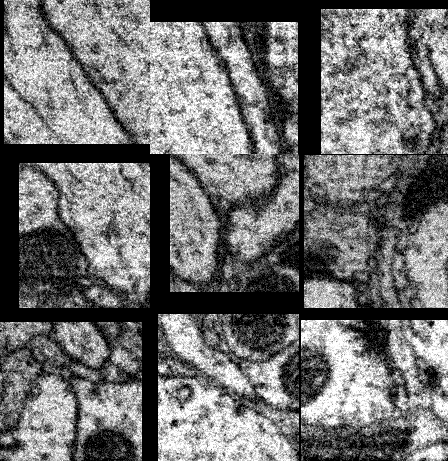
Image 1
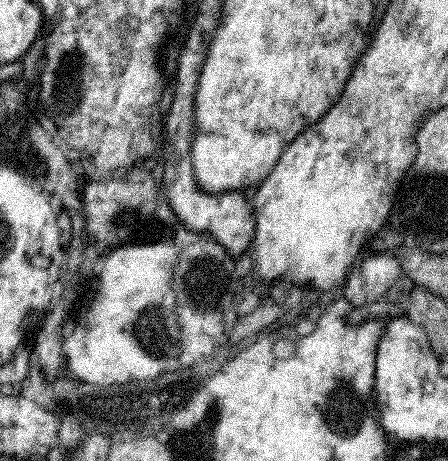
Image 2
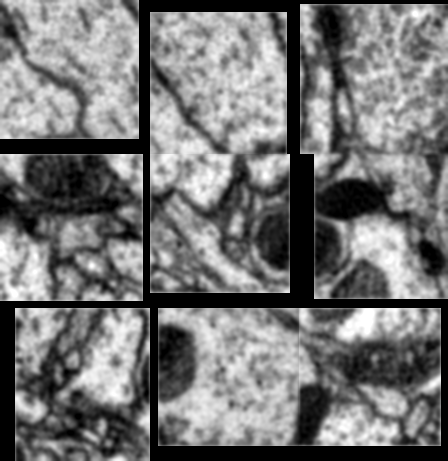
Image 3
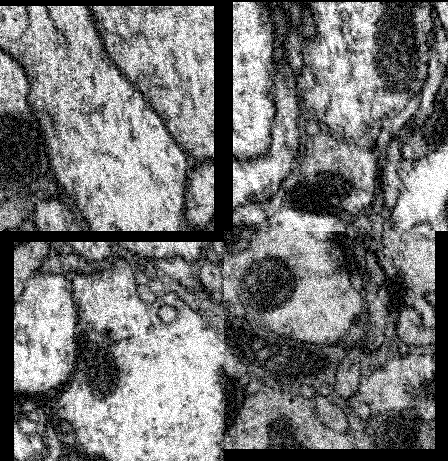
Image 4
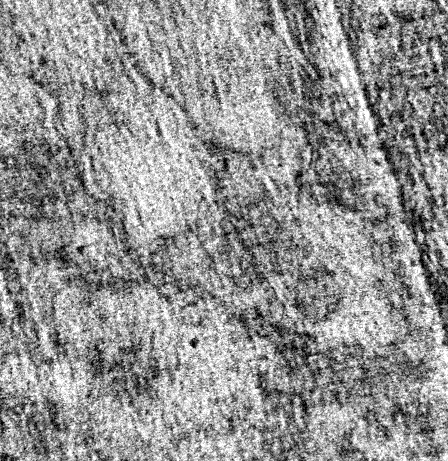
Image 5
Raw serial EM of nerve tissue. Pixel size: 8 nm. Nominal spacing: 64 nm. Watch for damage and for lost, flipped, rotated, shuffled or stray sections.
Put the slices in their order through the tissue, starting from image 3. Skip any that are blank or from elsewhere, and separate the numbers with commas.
3, 1, 5, 2, 4

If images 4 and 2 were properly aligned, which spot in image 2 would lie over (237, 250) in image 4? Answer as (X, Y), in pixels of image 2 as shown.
(191, 301)

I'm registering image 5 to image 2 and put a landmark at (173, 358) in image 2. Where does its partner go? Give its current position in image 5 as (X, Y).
(301, 322)

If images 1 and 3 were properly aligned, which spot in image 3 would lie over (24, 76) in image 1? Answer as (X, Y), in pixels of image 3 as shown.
(65, 2)

